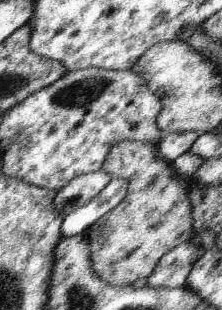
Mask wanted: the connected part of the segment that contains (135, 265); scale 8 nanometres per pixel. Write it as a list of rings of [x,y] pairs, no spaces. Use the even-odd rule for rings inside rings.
[[[124,139],[110,147],[102,162],[101,170],[111,178],[126,180],[126,195],[82,235],[88,243],[92,271],[110,287],[126,287],[148,277],[164,253],[191,237],[189,183],[178,177],[169,163],[158,159],[156,152],[154,144]]]

